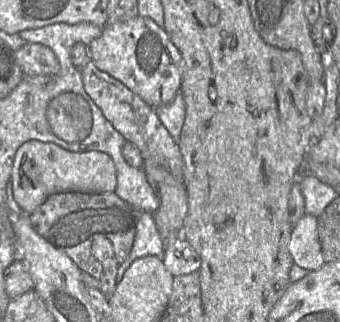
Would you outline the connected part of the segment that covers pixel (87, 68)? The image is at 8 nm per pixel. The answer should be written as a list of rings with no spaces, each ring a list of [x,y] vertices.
[[[89,59],[86,64],[79,68],[83,80],[85,92],[100,108],[104,117],[125,138],[135,145],[143,159],[152,154],[159,154],[167,162],[167,168],[171,174],[184,183],[184,161],[178,146],[165,126],[159,120],[155,109],[145,103],[137,94],[127,88],[121,81],[99,70]]]

